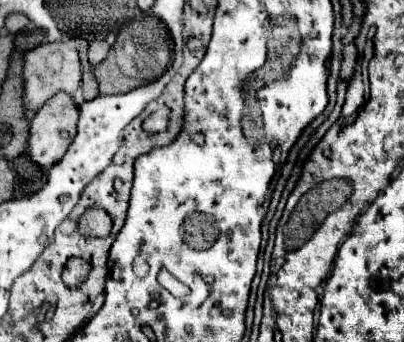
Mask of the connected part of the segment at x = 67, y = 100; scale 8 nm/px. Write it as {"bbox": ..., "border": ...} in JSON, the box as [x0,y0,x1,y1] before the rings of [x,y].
{"bbox":[27,92,79,168],"border":[[[59,92],[51,100],[47,100],[45,106],[31,120],[29,140],[27,140],[29,160],[35,162],[39,168],[51,168],[55,162],[59,162],[59,158],[67,152],[69,144],[73,142],[73,138],[77,134],[77,130],[75,130],[77,128],[77,118],[79,118],[79,110],[73,104],[73,98],[69,94]]]}

